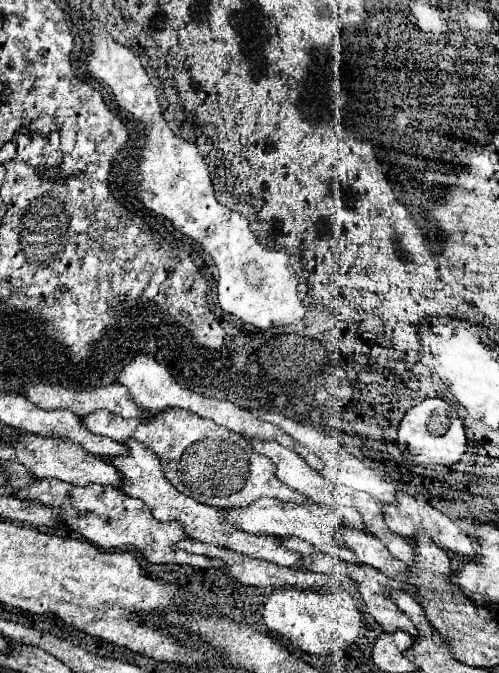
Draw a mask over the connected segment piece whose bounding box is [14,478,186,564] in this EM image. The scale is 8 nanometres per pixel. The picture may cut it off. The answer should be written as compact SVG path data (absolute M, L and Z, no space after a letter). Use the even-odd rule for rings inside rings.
M56 478L36 480L28 488L22 488L14 494L20 500L40 500L42 504L56 508L58 516L70 530L80 532L86 540L100 548L124 548L124 550L140 550L140 554L152 564L170 564L170 548L176 546L178 540L184 540L186 534L182 526L176 522L158 522L154 520L150 508L136 498L122 494L114 486L72 486L68 482L60 482Z

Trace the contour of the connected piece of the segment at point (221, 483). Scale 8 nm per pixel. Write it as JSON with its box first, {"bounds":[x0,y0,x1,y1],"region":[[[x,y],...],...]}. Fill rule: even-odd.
{"bounds":[80,410,312,508],"region":[[[108,410],[92,412],[92,416],[80,418],[90,432],[108,436],[116,442],[124,442],[134,438],[146,444],[162,462],[162,470],[166,478],[174,484],[176,490],[194,498],[196,502],[204,502],[218,508],[232,508],[232,506],[248,506],[258,498],[278,498],[286,502],[312,502],[308,496],[288,488],[282,484],[274,474],[274,464],[266,458],[256,454],[246,438],[240,434],[214,424],[212,420],[200,418],[188,410],[162,410],[152,412],[152,418],[122,418],[110,414]]]}

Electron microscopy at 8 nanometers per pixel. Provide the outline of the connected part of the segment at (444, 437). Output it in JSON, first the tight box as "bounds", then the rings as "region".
{"bounds":[398,398,468,466],"region":[[[426,398],[418,406],[410,408],[398,426],[398,440],[400,440],[398,446],[402,450],[408,450],[408,456],[422,466],[428,466],[428,464],[452,466],[460,462],[462,454],[468,450],[464,422],[452,410],[452,406],[442,398]]]}

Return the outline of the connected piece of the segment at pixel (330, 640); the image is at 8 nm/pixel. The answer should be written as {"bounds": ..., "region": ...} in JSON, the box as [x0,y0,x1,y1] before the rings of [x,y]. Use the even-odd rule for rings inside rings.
{"bounds":[262,588,362,654],"region":[[[278,588],[270,594],[270,598],[264,604],[262,612],[264,624],[272,634],[278,634],[286,640],[290,640],[296,648],[308,652],[308,654],[330,654],[348,648],[356,642],[360,634],[362,616],[356,608],[356,602],[352,594],[346,590],[336,592],[314,592],[314,590],[298,590],[298,588]],[[308,624],[320,624],[320,626],[308,626]]]}

